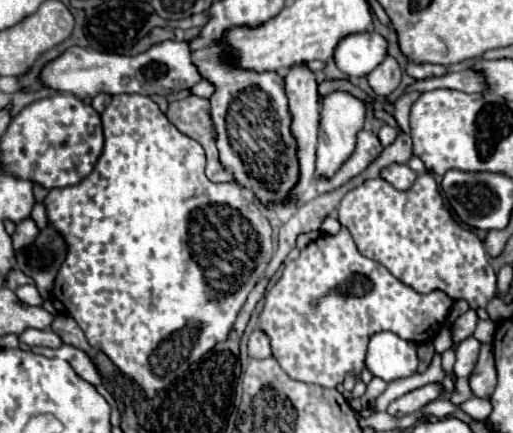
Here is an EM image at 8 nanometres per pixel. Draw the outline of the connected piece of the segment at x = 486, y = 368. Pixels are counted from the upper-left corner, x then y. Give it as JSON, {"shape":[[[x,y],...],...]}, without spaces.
{"shape":[[[482,344],[482,352],[480,358],[472,370],[472,374],[468,376],[468,384],[474,396],[478,398],[490,398],[492,390],[496,386],[496,368],[492,362],[492,346],[490,344]]]}

